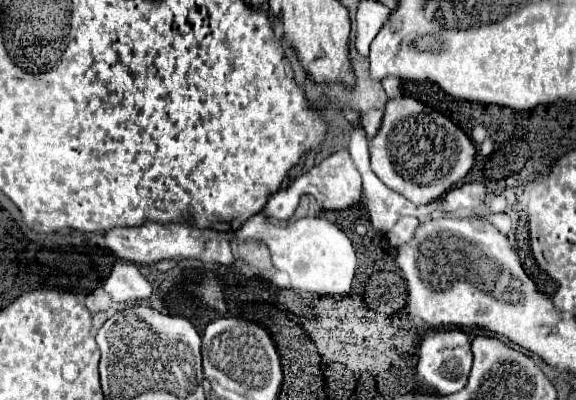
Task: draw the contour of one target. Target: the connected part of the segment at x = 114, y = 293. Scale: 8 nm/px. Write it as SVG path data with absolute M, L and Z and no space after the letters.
M117 262L111 270L111 276L105 282L105 292L115 302L143 300L151 296L151 284L139 274L137 266Z

